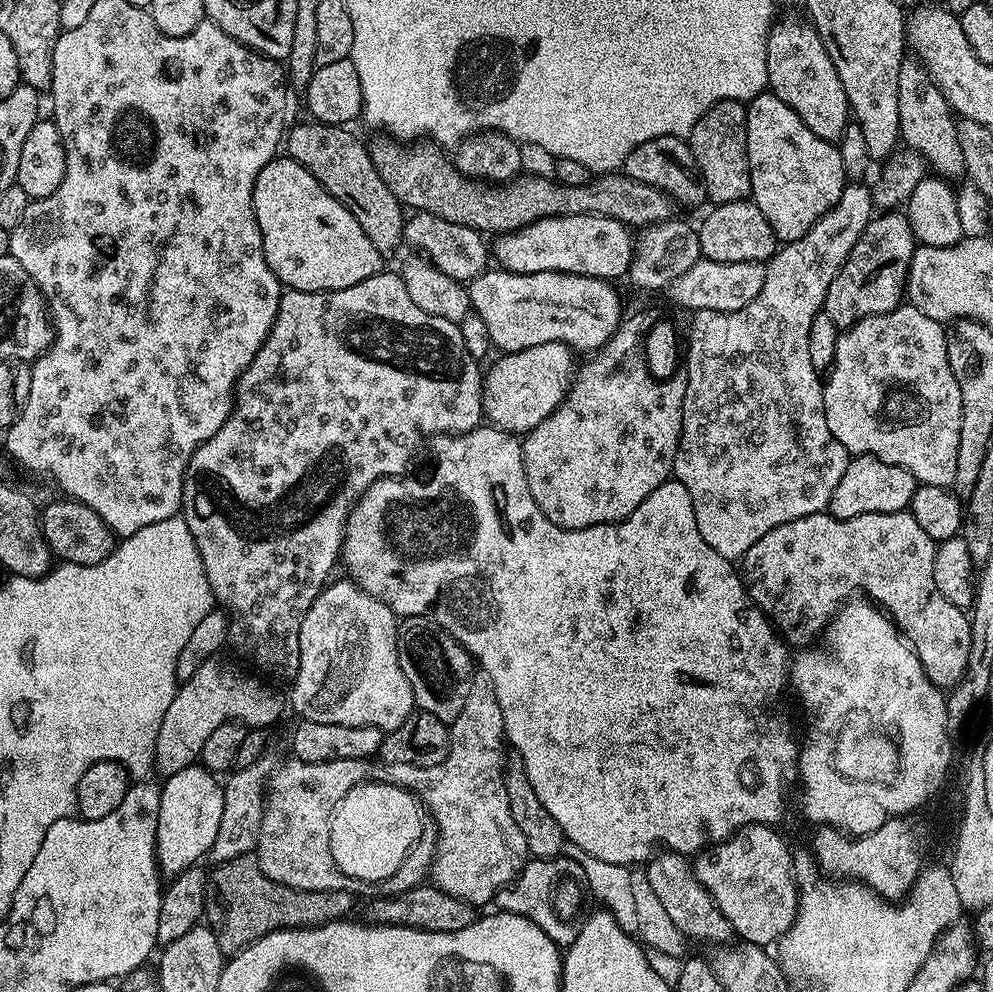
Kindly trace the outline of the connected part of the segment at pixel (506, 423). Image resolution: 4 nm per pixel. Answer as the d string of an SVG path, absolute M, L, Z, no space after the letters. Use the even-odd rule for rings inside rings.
M546 342L542 346L530 346L526 350L518 350L501 355L500 361L492 369L485 371L482 376L482 399L484 402L483 415L488 416L495 427L503 432L527 434L534 430L564 401L568 394L568 386L574 379L574 363L572 364L573 349L562 342Z

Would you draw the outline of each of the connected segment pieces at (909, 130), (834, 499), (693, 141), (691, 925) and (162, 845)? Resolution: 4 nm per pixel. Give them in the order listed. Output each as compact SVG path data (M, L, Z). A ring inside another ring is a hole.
M906 58L898 70L898 126L900 139L928 163L929 169L941 180L956 182L965 175L962 147L958 142L958 116L940 87L923 64L915 58Z
M853 455L838 486L834 486L834 494L830 498L827 511L839 520L858 518L858 514L903 512L912 503L917 483L902 466L882 462L877 456Z
M723 100L694 126L691 136L687 137L688 144L696 159L696 166L700 169L700 176L704 180L704 195L713 205L747 200L752 195L752 175L748 165L748 151L746 150L746 114L747 107L738 100Z
M660 850L647 861L646 871L651 887L658 894L674 925L689 941L705 940L711 946L724 946L733 939L730 922L718 910L716 899L698 882L693 861L687 855L671 850Z
M203 766L178 770L178 774L163 781L158 806L156 862L165 877L171 878L187 868L197 867L200 859L211 853L218 838L218 825L222 822L223 801L221 781Z

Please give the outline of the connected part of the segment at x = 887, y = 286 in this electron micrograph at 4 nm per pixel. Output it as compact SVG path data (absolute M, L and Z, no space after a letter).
M888 210L883 214L873 215L872 221L862 230L858 242L854 242L854 250L846 258L842 270L830 282L830 290L826 290L823 312L830 314L830 322L834 322L837 329L849 328L857 324L867 316L877 316L883 312L889 312L899 308L906 296L906 269L914 250L918 247L918 241L912 235L912 227L907 215L900 210Z

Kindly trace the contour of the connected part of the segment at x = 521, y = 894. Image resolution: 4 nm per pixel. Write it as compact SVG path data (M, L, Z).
M561 854L552 860L529 859L520 875L508 887L496 893L495 907L513 912L534 922L558 946L567 946L578 938L586 919L584 907L590 903L587 876L583 866Z

